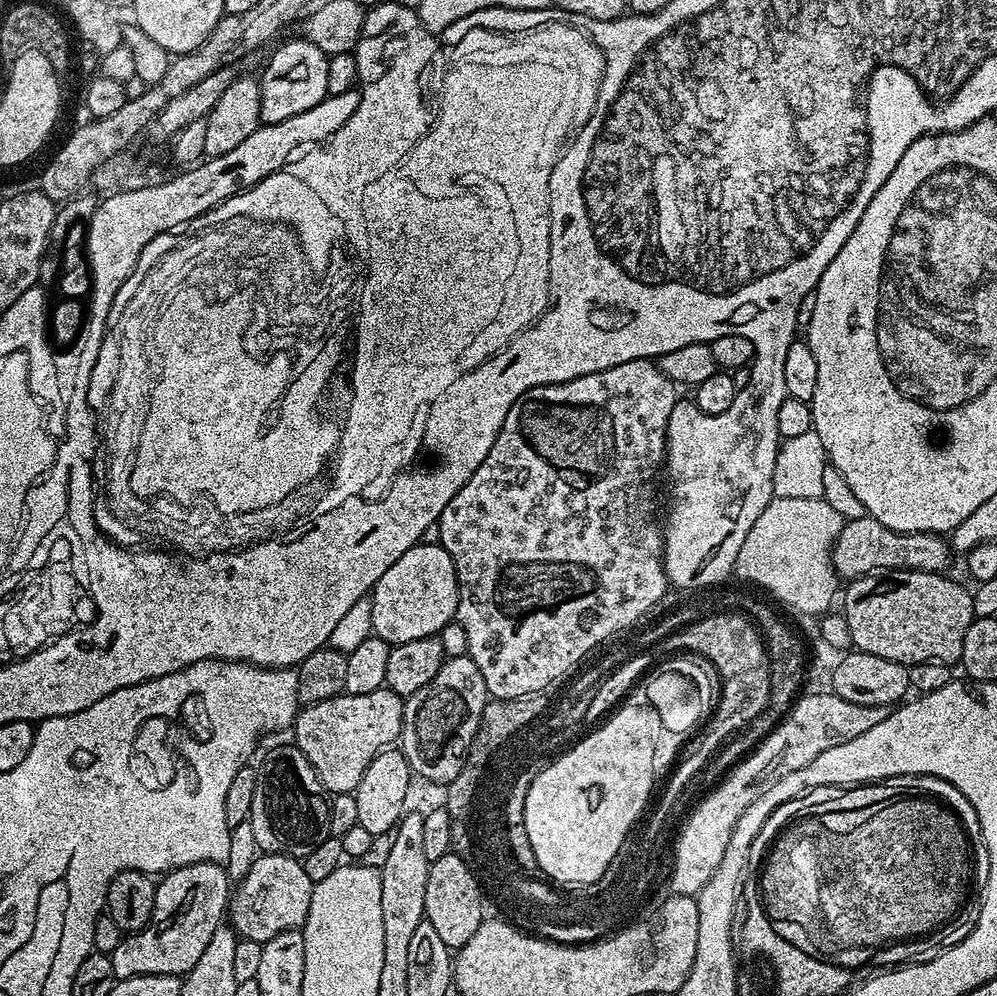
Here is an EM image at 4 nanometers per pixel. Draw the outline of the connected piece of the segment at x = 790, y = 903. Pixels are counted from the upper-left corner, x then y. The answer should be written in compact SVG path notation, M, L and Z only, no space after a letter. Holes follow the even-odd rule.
M869 782L863 786L849 787L843 793L844 800L869 800L860 812L832 812L832 816L822 816L817 810L805 820L792 824L772 844L768 857L762 861L762 902L766 902L768 913L776 920L776 928L792 940L792 944L800 944L800 948L808 948L808 952L816 952L816 956L832 956L840 960L840 964L860 964L872 948L880 948L880 944L888 944L888 940L900 940L900 936L916 936L920 944L928 940L928 932L936 932L936 928L948 928L959 918L963 910L960 899L968 896L964 891L967 883L967 857L964 854L964 839L960 828L948 816L948 808L940 808L940 804L932 804L932 800L916 800L912 791L904 792L906 786L892 786L889 782ZM840 852L860 852L860 876L840 876Z

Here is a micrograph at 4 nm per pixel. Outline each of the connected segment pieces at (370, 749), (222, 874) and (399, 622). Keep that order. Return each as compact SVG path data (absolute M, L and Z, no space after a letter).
M388 687L379 688L370 694L354 694L349 696L341 694L332 698L326 698L317 704L309 704L301 707L296 713L294 721L294 743L297 748L306 754L306 758L314 766L320 783L329 793L338 792L355 793L362 774L370 766L370 762L379 752L395 745L400 735L400 728L404 724L404 700L398 694L394 694Z
M202 862L201 864L173 868L156 885L154 910L148 925L141 932L125 935L118 950L111 952L112 965L117 980L125 980L135 976L185 977L198 962L198 958L205 953L206 946L209 945L210 938L214 935L214 930L225 923L229 903L230 879L224 864Z
M416 544L378 582L373 586L370 599L372 601L372 631L375 635L381 636L390 646L401 644L402 642L414 642L416 638L426 638L427 636L439 636L440 631L456 619L456 607L460 597L460 587L458 578L454 570L454 562L450 554L441 544Z

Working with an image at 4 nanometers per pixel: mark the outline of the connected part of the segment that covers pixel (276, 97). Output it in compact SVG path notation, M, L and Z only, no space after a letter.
M297 38L282 45L268 60L264 73L259 73L260 82L260 122L277 124L294 118L294 114L303 114L310 106L318 106L328 95L326 70L328 55L309 40Z

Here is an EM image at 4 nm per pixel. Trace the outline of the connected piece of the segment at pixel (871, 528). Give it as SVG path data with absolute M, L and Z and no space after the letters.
M863 516L845 523L832 547L832 566L837 577L851 582L860 576L887 574L889 572L938 572L949 571L954 553L949 541L935 532L895 532L882 526L873 516Z

